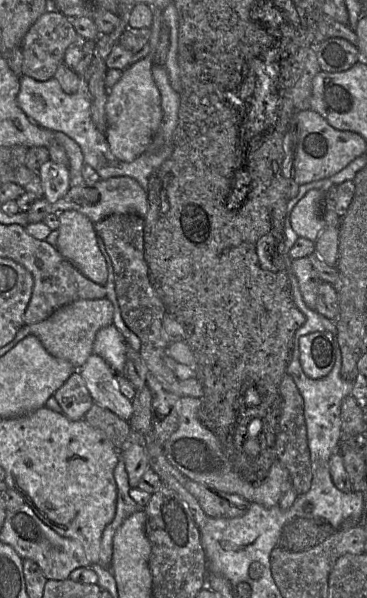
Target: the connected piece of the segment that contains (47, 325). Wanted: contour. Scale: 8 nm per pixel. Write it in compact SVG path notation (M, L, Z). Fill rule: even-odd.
M105 297L95 300L78 300L57 309L47 319L26 325L30 335L36 336L54 357L69 361L75 369L83 367L93 353L93 344L97 332L105 326L113 324L114 307Z

